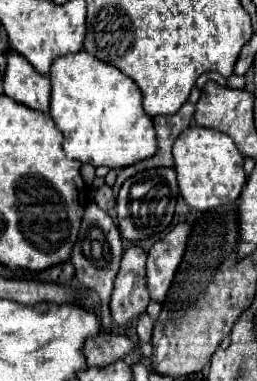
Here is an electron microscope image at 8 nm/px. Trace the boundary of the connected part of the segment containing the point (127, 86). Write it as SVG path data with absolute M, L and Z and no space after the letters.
M80 50L60 56L50 66L50 110L56 128L64 134L64 146L82 164L122 168L156 152L152 118L142 108L140 88L122 70L92 58Z

